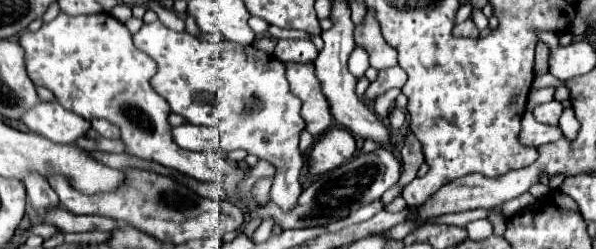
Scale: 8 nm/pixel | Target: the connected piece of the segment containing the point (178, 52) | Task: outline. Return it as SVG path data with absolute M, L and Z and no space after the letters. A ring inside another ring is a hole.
M160 20L152 24L144 24L134 34L134 44L156 60L158 74L152 78L150 84L170 104L170 110L174 114L180 114L190 124L212 126L218 132L220 148L224 152L242 148L248 154L254 154L274 164L278 176L274 178L274 184L270 188L270 200L274 200L282 210L294 208L300 196L298 178L304 166L304 158L300 156L298 142L300 142L300 132L306 128L306 122L302 120L300 114L302 102L288 88L286 64L252 46L242 46L236 42L220 42L220 44L202 42L188 32L174 32L166 28Z

